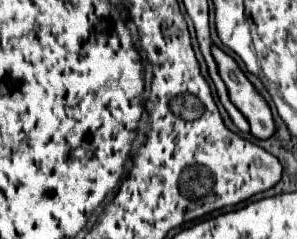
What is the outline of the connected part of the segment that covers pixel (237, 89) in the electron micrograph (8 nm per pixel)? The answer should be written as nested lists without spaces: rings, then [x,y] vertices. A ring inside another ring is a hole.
[[[211,46],[211,52],[215,56],[219,76],[227,86],[227,92],[231,96],[231,102],[241,110],[241,114],[251,124],[251,134],[255,138],[267,138],[275,132],[275,122],[271,116],[271,108],[267,102],[255,92],[253,84],[245,78],[237,62],[227,56],[221,48]]]

